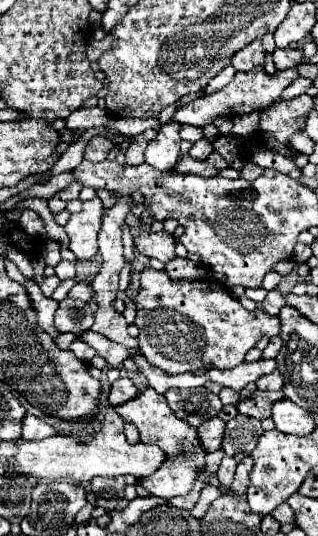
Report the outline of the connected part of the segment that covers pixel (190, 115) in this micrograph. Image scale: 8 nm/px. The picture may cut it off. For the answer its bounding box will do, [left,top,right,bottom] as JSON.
[175,69,299,127]

